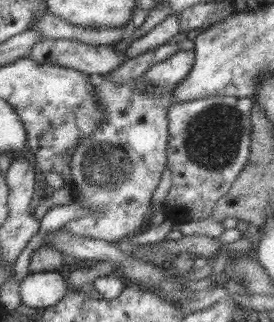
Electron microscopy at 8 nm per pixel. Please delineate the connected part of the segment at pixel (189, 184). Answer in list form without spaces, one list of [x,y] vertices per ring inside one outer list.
[[[217,95],[168,106],[166,167],[171,173],[171,186],[163,206],[166,218],[189,223],[210,216],[215,202],[227,193],[248,159],[253,107],[252,97]]]

